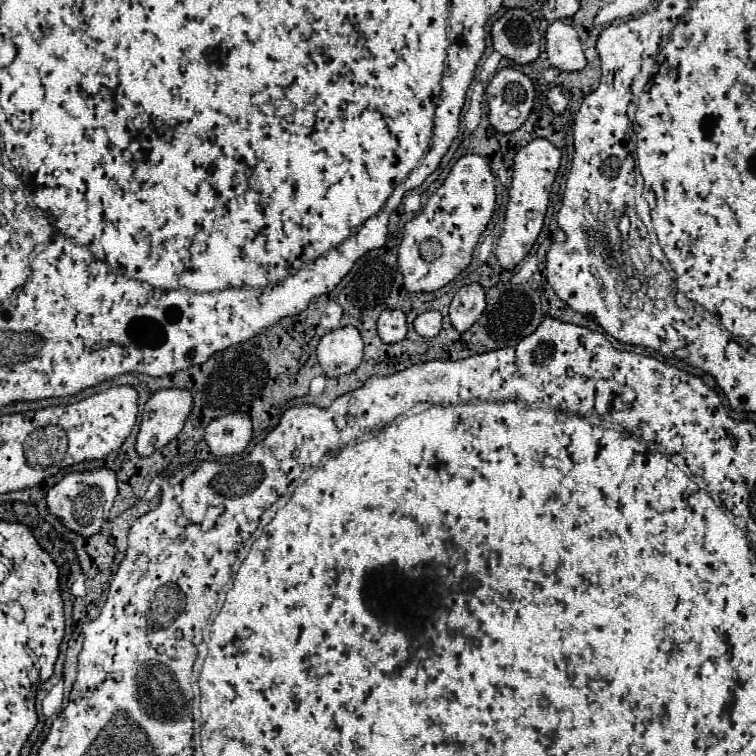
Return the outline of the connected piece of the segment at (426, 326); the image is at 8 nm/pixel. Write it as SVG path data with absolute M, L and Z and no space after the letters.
M435 310L423 312L423 314L419 314L415 318L413 328L415 328L417 334L427 336L427 338L433 338L433 336L437 336L441 332L441 320L443 320L443 316L439 312L435 312Z

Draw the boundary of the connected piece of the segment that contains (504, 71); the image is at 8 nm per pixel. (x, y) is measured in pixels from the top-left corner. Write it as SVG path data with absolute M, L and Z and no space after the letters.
M501 68L487 86L487 104L493 128L497 132L515 132L529 118L535 104L535 88L531 78L517 68Z

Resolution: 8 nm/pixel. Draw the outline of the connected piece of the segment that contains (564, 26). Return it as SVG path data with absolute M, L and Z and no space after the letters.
M555 20L547 28L545 44L547 44L547 56L551 66L565 72L583 70L587 66L587 58L583 54L579 36L571 24L563 20Z

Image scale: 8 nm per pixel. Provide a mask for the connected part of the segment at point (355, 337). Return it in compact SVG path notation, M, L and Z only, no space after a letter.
M343 326L327 332L317 344L317 360L329 378L353 372L363 358L363 340L357 328Z

